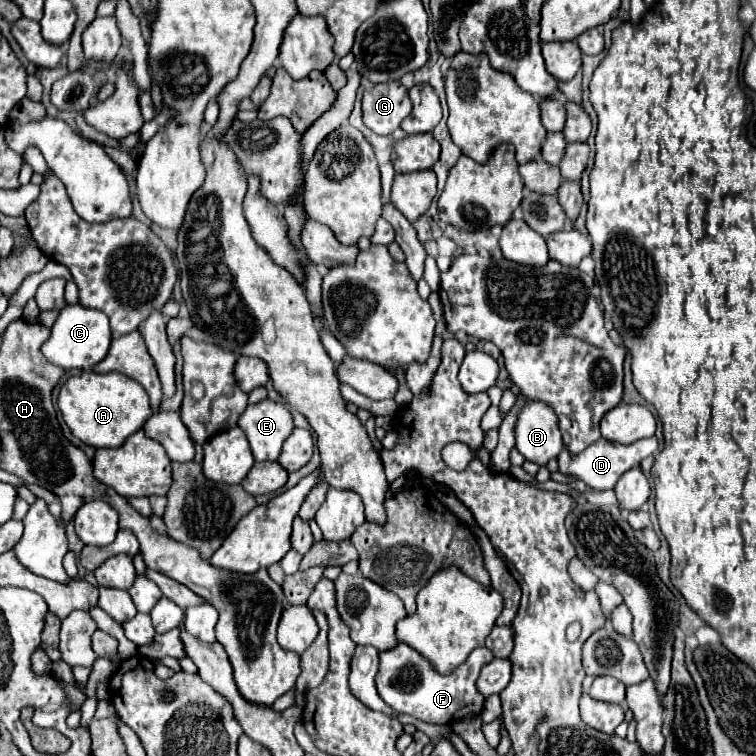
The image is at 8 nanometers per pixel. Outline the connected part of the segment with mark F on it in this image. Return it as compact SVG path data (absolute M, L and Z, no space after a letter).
M400 641L394 649L380 653L380 671L376 675L376 687L380 697L396 711L412 715L426 723L450 725L468 715L480 715L484 697L476 687L480 669L494 659L494 653L488 647L478 647L470 653L468 661L460 665L450 675L440 675L436 667L420 655L414 647Z

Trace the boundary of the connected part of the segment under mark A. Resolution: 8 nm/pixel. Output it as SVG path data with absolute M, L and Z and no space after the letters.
M84 371L70 377L60 389L58 407L72 435L92 447L120 447L132 433L142 429L146 417L152 413L142 385L118 371Z

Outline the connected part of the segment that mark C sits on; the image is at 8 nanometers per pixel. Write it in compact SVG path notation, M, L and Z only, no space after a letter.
M66 305L52 325L48 341L42 345L44 357L62 369L92 369L100 363L110 347L110 325L102 311L86 309L82 305Z

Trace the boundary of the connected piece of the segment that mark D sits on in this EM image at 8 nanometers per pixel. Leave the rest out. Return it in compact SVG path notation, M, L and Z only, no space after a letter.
M656 437L636 441L634 445L612 445L606 439L598 439L596 443L592 443L590 447L586 447L578 455L570 455L570 451L562 451L558 455L558 463L560 463L560 473L574 473L578 479L586 481L586 485L592 487L594 491L604 491L604 489L614 489L616 481L628 469L640 465L640 461L646 459L648 455L652 455L656 449L658 449L658 439Z

